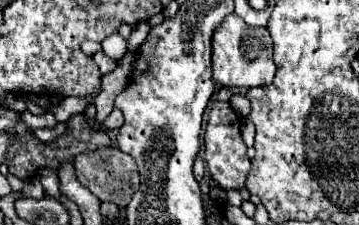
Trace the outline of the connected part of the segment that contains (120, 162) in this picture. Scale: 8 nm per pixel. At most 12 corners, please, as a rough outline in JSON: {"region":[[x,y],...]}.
{"region":[[114,147],[76,155],[76,177],[120,209],[140,187],[134,159]]}

